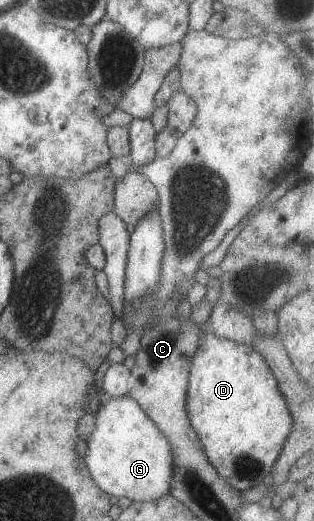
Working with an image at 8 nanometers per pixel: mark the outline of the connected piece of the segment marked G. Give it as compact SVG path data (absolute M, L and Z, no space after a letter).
M128 396L109 398L98 407L94 418L94 429L86 440L86 454L84 464L90 472L90 478L95 486L113 499L121 497L131 501L146 502L158 500L162 496L170 495L170 480L172 480L172 450L170 444L156 425L146 416L145 412Z

